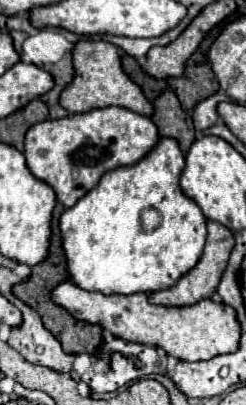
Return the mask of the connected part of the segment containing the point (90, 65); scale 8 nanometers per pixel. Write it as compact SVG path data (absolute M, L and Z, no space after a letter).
M80 41L80 43L76 43L72 53L74 53L76 77L60 95L60 105L66 111L86 113L88 109L118 105L118 107L126 107L126 109L146 115L146 117L152 115L150 101L144 97L142 89L134 81L130 81L130 77L124 73L118 47L114 47L112 43L106 43L106 41Z

